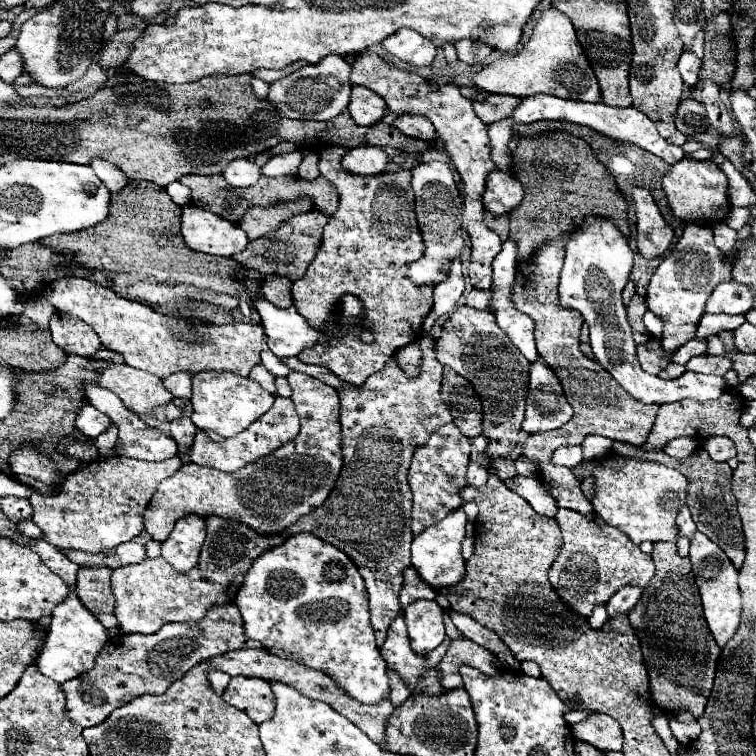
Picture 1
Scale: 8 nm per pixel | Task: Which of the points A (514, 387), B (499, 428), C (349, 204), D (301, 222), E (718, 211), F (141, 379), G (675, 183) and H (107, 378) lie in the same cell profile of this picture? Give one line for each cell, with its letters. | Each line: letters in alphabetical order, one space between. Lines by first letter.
A B
C
D
E G
F H

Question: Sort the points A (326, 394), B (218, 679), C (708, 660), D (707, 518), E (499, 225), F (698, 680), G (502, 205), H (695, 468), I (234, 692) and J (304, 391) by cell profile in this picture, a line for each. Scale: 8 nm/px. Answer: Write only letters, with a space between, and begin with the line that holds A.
A J
B
C F
D H
E
G
I

